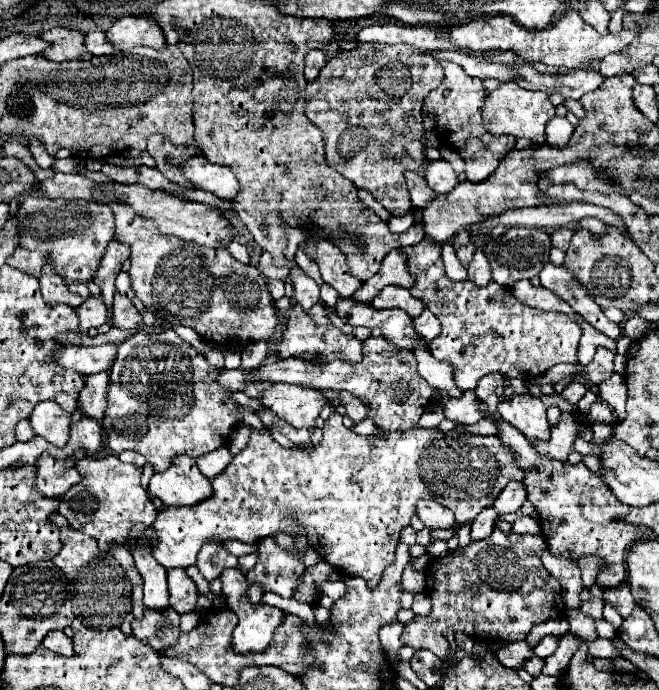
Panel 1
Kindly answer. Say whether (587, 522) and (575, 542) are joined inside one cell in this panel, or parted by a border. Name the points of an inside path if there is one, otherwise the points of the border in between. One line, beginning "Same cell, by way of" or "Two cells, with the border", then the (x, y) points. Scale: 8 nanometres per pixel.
Same cell, by way of (580, 532)

